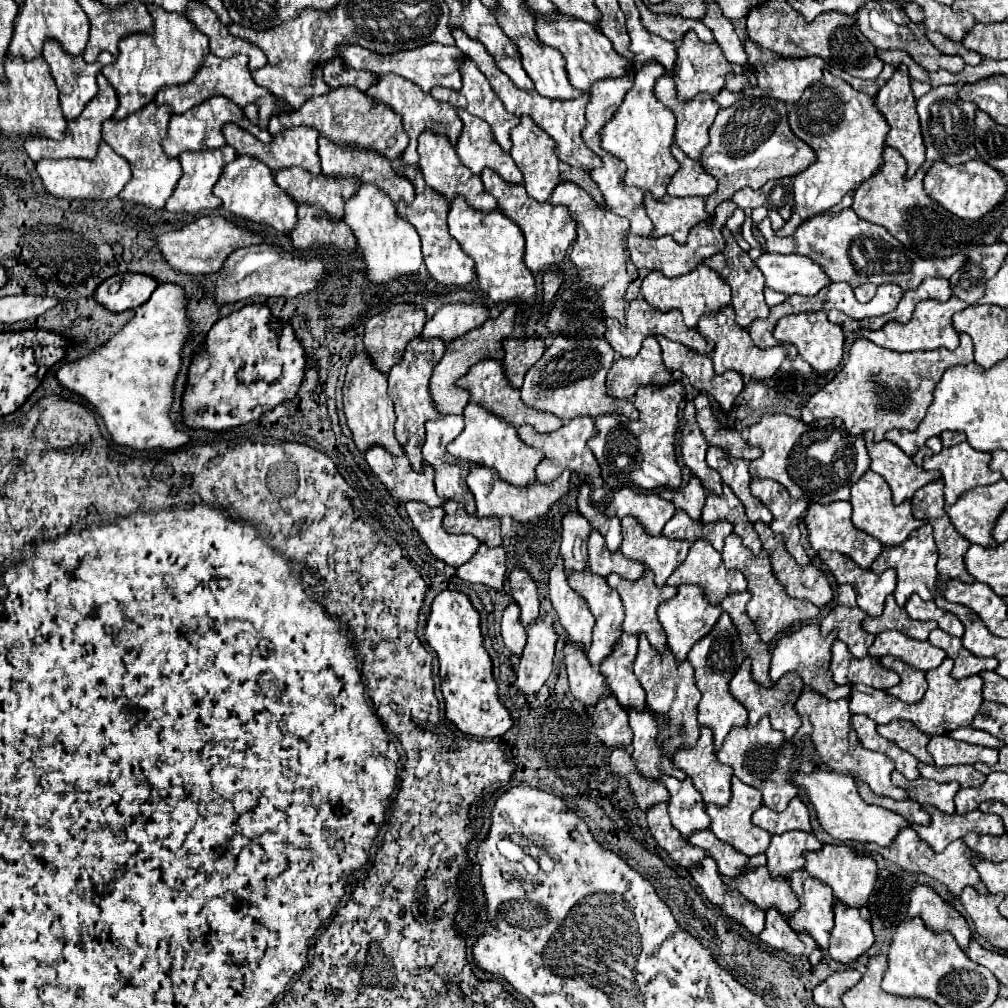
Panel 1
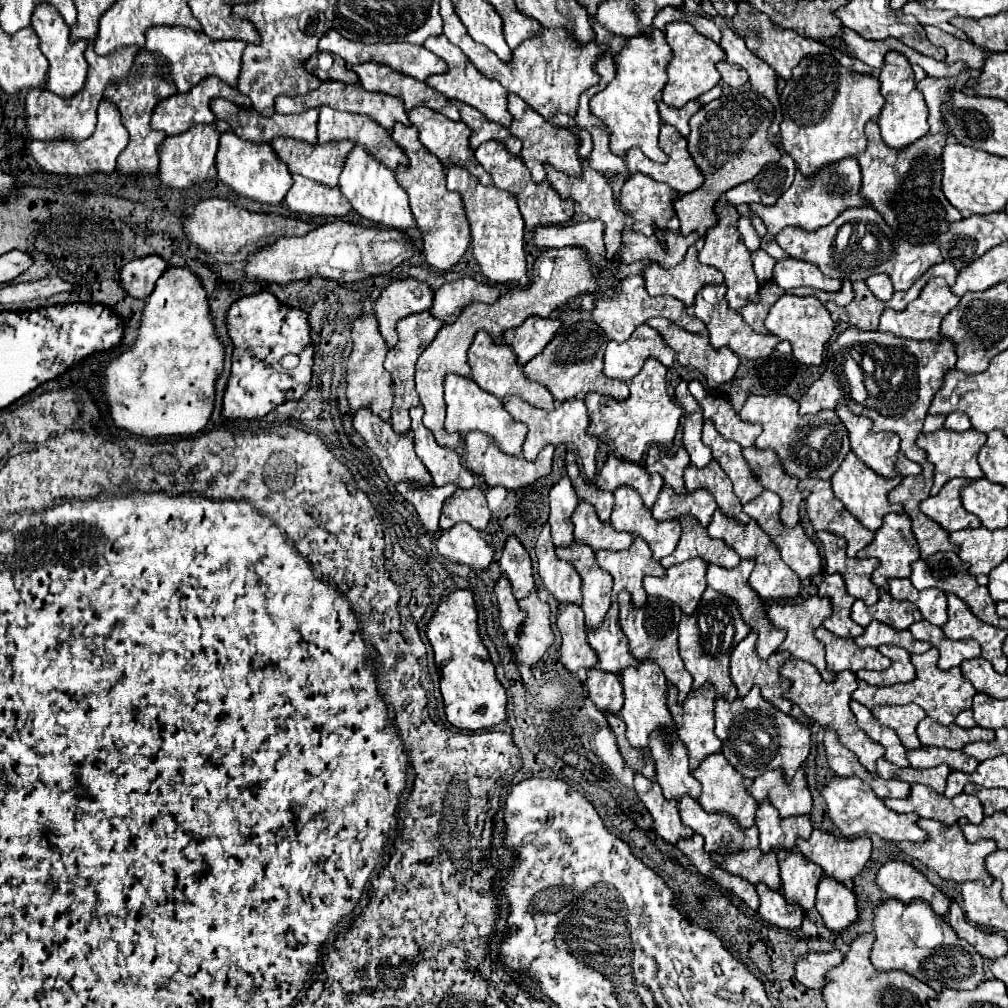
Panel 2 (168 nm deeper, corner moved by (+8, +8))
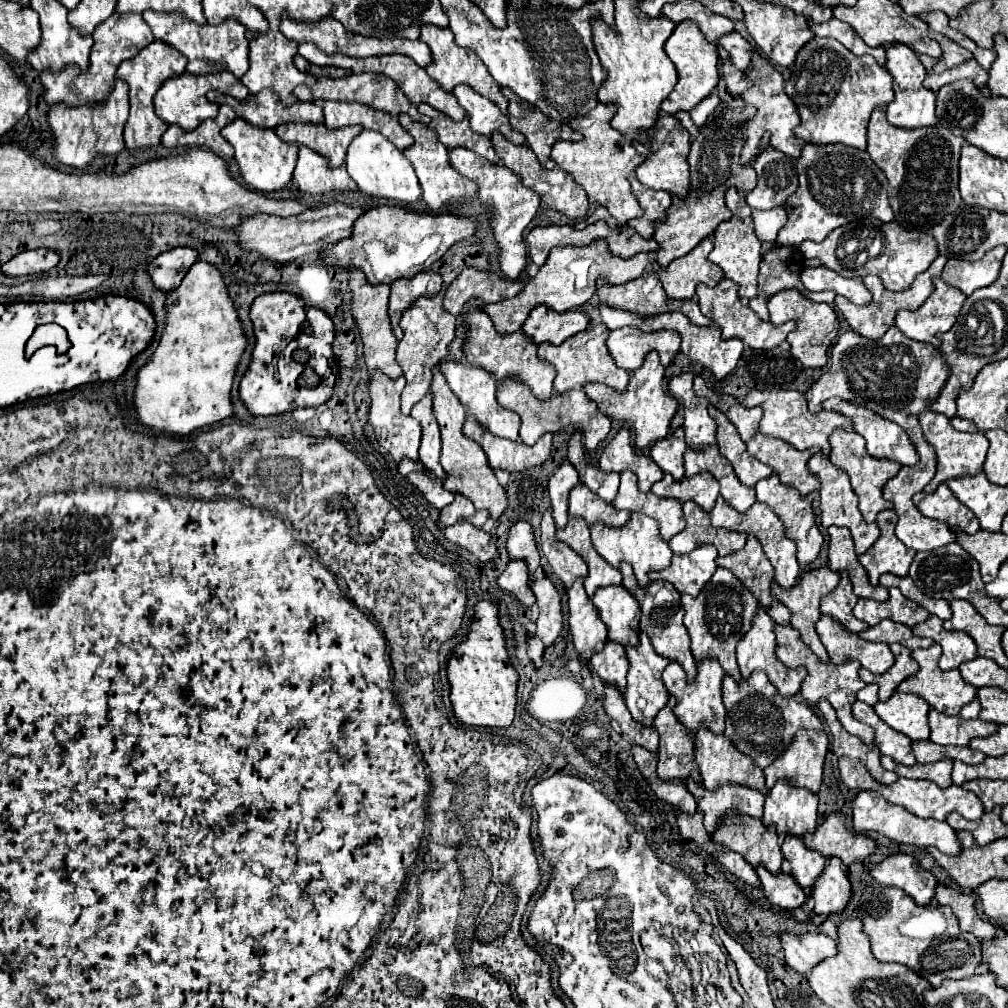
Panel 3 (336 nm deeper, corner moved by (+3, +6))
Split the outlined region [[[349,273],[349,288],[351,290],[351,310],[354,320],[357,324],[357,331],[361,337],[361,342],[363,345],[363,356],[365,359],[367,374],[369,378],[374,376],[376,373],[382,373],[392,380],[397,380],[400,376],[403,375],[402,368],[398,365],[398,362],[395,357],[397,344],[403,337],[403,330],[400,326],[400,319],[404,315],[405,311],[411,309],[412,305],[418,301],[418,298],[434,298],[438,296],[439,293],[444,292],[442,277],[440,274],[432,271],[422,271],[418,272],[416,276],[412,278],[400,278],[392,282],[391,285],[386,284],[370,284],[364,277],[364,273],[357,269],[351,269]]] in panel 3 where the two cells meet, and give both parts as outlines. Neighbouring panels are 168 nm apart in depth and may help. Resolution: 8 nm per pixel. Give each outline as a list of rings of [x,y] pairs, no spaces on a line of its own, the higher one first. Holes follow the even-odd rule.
[[[351,269],[349,273],[349,288],[351,290],[351,310],[357,324],[357,331],[363,345],[367,374],[369,378],[376,373],[382,373],[392,380],[397,380],[403,375],[402,368],[398,365],[395,357],[399,340],[392,332],[388,315],[388,301],[390,295],[389,285],[370,284],[364,277],[364,273],[357,269]]]
[[[432,271],[418,272],[412,278],[400,278],[389,285],[391,290],[388,301],[388,315],[392,332],[400,341],[403,337],[403,330],[400,326],[400,319],[405,311],[411,309],[418,298],[434,298],[444,292],[442,277]]]

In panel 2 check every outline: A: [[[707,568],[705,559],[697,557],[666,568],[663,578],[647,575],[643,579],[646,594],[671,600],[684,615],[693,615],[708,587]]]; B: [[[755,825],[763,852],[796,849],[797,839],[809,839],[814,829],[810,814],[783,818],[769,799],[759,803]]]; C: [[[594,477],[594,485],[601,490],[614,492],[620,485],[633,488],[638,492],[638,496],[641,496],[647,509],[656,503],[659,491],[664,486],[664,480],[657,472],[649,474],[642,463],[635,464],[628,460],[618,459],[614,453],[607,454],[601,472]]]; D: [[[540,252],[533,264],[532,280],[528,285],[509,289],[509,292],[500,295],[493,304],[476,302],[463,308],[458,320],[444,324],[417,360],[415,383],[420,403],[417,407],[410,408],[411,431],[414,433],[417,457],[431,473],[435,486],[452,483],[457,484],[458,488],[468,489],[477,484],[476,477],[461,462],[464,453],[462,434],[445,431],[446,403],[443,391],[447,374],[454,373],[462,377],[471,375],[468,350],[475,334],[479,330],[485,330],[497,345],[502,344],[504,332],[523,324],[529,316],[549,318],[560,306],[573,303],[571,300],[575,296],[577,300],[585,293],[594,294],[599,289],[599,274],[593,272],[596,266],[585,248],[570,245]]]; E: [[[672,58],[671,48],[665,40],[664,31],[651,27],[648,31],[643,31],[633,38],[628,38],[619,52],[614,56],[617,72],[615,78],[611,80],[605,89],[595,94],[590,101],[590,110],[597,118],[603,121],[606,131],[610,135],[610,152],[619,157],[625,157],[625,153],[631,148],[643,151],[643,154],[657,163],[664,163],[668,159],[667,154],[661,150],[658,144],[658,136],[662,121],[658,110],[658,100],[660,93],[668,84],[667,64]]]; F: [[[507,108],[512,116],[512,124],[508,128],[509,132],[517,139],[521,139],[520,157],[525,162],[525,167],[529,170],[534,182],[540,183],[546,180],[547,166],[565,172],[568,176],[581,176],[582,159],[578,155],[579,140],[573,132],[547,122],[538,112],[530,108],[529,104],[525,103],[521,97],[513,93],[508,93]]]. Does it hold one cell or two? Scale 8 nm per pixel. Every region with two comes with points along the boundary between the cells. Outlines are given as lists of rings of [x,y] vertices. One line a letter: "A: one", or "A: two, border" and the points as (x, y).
A: one
B: one
C: one
D: two, border (421, 403), (423, 409), (421, 421), (433, 438), (441, 446), (453, 449), (461, 457)
E: one
F: one

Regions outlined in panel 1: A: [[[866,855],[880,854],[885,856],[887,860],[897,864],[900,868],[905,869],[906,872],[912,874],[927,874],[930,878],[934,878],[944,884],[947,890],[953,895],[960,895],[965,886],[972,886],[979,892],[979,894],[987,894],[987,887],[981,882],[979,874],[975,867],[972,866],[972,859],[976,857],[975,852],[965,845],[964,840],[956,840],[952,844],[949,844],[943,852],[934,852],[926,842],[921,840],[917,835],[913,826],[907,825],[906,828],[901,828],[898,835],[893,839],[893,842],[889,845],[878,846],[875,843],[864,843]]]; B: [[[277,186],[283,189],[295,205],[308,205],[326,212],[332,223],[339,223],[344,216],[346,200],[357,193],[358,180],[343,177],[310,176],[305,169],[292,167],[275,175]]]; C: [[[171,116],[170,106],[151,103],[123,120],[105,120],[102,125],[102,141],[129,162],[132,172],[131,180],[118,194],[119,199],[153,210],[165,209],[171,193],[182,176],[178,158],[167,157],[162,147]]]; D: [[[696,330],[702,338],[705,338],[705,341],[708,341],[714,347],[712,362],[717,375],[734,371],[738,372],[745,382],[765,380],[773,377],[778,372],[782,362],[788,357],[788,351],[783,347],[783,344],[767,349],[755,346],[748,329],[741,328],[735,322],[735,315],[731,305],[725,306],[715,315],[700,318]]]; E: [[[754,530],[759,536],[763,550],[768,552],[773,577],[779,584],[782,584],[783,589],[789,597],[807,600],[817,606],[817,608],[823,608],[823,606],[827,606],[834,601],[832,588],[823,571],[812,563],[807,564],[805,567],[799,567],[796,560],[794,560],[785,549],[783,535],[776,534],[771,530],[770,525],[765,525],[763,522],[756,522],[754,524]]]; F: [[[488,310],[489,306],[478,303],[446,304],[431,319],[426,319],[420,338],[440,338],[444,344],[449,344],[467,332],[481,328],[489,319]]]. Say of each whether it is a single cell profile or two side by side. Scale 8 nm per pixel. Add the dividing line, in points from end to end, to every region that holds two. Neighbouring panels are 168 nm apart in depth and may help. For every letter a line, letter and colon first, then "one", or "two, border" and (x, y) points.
A: one
B: one
C: one
D: one
E: one
F: one

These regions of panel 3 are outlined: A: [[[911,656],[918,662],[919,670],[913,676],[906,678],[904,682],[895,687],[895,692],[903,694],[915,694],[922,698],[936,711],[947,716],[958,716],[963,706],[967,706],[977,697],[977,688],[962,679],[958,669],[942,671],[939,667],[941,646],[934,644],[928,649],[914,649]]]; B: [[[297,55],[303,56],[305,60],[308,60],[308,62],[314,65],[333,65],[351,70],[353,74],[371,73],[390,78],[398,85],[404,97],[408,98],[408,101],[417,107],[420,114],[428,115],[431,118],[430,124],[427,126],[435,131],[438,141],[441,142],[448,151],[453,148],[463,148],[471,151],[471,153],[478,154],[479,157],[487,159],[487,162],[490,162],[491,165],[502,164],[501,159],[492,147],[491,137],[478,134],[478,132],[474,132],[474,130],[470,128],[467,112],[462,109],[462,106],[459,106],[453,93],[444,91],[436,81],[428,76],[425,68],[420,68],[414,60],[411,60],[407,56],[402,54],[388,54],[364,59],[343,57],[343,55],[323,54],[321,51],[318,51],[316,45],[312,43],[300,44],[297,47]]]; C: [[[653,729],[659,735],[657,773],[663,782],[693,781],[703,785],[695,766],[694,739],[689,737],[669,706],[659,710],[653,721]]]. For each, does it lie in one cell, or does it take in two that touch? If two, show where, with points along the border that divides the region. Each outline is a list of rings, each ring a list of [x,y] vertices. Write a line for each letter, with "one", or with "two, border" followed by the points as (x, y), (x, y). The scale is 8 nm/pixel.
A: one
B: two, border (417, 107), (425, 102), (455, 121), (466, 118)
C: one

